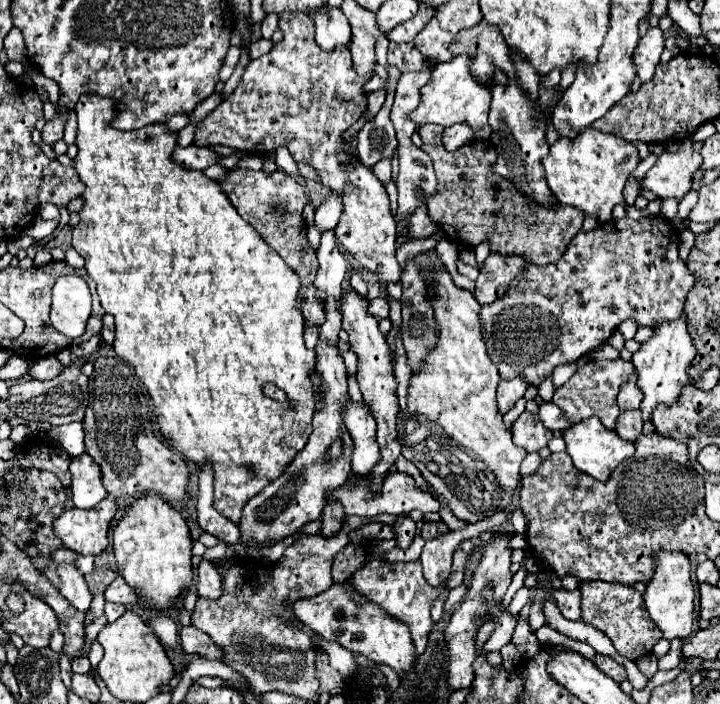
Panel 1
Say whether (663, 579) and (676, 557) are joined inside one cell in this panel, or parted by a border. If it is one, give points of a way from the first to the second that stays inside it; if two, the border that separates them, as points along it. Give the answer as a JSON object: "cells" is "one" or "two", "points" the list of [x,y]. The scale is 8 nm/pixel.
{"cells":"one","points":[[666,567]]}

